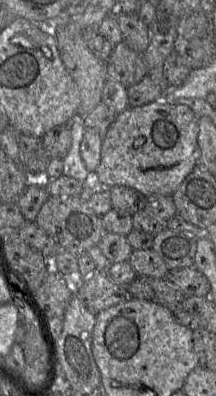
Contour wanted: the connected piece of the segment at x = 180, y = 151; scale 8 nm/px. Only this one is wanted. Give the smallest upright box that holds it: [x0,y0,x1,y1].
[92,100,198,197]

